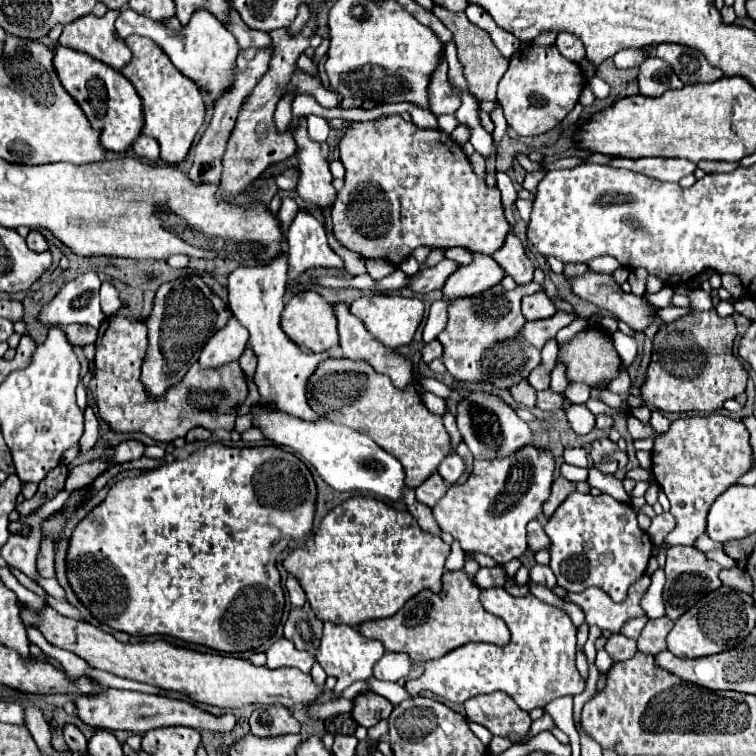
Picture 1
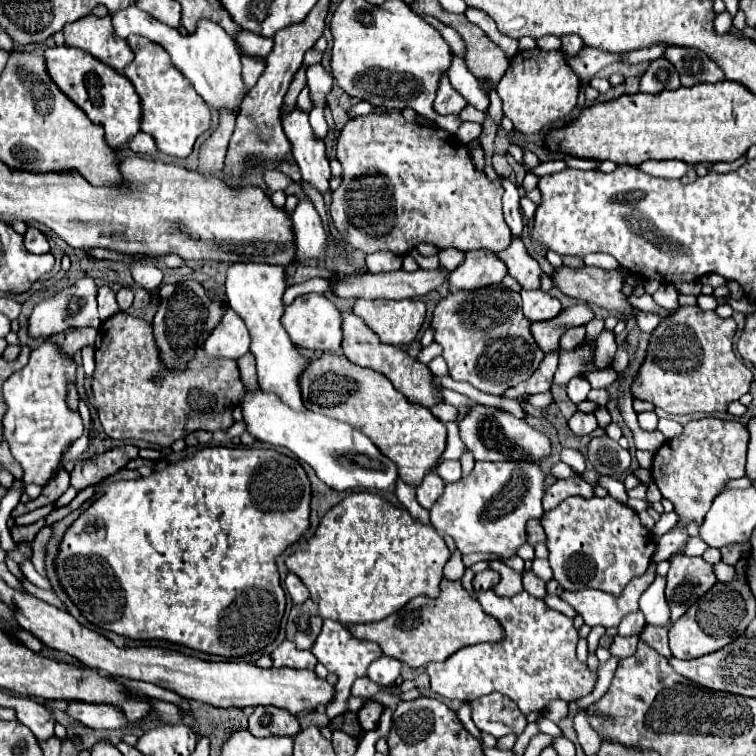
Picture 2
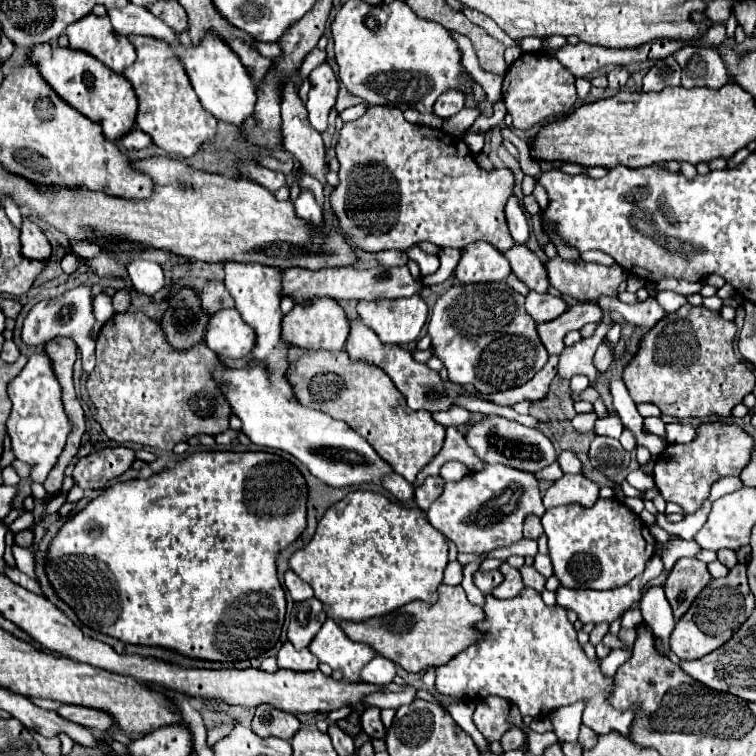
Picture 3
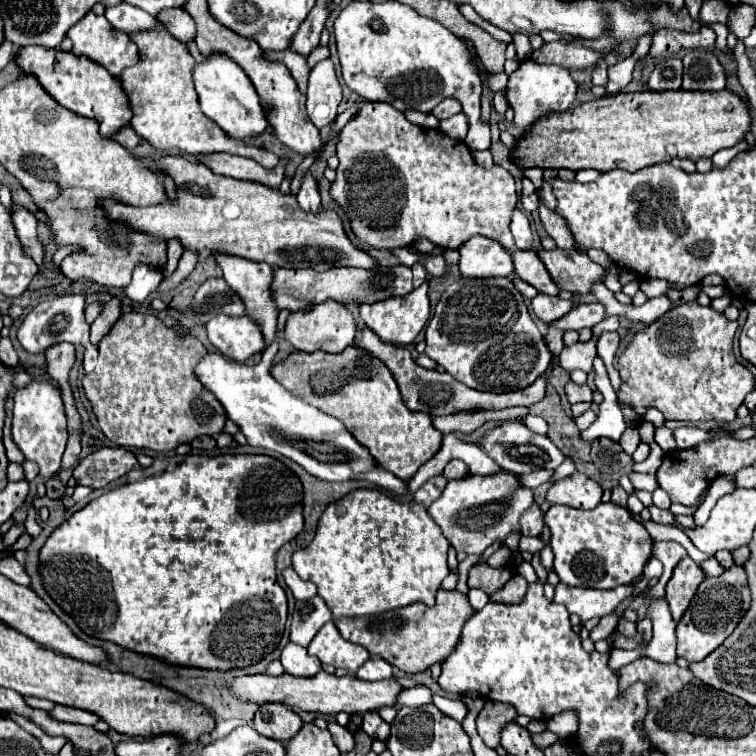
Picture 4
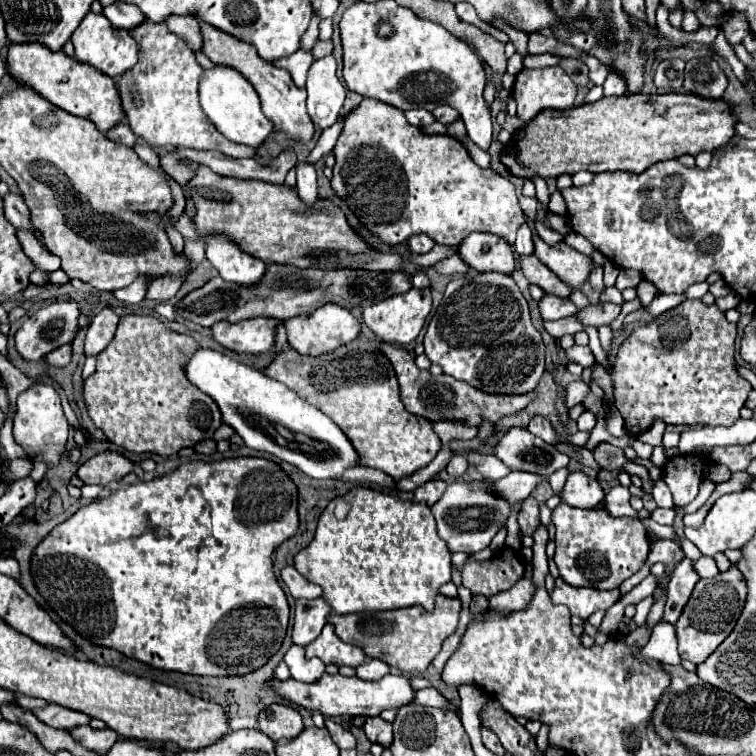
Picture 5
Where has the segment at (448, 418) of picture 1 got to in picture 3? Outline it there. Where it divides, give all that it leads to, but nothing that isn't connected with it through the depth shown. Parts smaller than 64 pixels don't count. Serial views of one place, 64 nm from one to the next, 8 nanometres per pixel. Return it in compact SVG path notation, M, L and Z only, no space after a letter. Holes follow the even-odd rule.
M448 428L448 430L446 430L446 440L444 440L442 452L440 452L438 456L434 456L432 462L428 464L428 468L424 468L424 470L418 474L418 478L416 478L416 482L414 482L414 488L420 486L428 474L438 474L440 468L442 468L442 464L446 464L446 462L450 462L450 460L460 460L460 462L464 462L464 464L466 464L470 470L474 470L474 472L476 472L476 470L482 470L482 468L486 466L486 462L480 460L480 458L476 456L476 452L468 446L468 442L464 440L464 436L462 436L456 428Z

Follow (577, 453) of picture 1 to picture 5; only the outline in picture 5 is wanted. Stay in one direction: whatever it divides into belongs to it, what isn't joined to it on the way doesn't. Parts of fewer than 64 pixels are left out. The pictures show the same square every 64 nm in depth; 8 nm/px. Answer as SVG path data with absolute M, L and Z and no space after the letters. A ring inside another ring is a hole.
M562 468L562 470L558 470L558 472L554 472L554 474L550 476L550 484L552 484L552 490L554 490L556 496L562 494L564 482L566 482L566 476L568 476L568 474L570 474L570 472L568 472L566 468Z

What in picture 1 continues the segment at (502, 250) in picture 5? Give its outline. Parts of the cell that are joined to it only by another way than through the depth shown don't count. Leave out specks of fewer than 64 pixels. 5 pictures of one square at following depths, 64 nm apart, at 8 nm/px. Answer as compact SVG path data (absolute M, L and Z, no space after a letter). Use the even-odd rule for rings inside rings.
M478 252L474 256L476 260L472 260L466 266L458 266L458 270L446 280L442 288L446 300L454 300L460 296L474 296L500 284L500 280L504 278L504 270L492 256Z

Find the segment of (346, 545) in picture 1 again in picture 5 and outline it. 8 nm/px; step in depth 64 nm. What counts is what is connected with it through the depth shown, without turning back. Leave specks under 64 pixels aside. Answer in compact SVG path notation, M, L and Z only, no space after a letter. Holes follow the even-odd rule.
M356 486L344 500L340 496L326 506L314 540L296 554L294 566L304 578L322 586L324 600L338 614L416 604L430 612L438 588L452 580L450 552L436 534L430 508L368 486Z

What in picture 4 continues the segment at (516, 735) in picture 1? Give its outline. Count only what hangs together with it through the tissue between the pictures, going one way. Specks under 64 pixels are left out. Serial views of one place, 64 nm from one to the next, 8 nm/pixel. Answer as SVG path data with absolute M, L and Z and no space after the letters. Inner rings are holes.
M488 700L484 710L478 714L478 734L484 740L488 748L500 746L500 728L508 720L516 720L516 710L508 704L496 704L494 700Z

